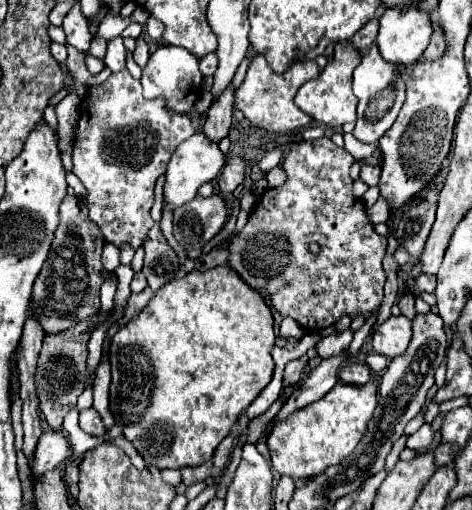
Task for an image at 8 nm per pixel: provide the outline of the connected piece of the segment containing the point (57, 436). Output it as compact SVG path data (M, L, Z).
M47 430L39 438L37 450L35 450L35 464L33 474L45 474L53 468L57 468L65 458L69 456L69 442L61 430Z

